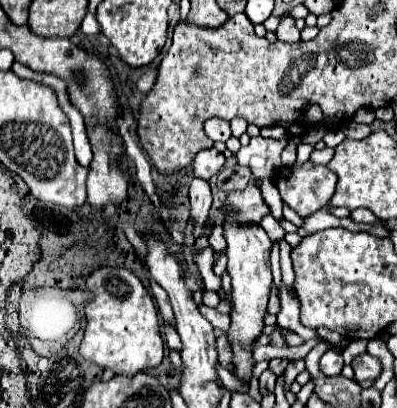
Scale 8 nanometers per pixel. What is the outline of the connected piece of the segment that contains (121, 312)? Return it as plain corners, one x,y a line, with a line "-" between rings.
100,267
90,273
86,279
88,291
94,293
94,299
86,305
86,331
84,339
80,345
80,353
84,359
104,367
104,369
114,369
116,375
136,375
138,371
152,369
160,365
164,357
164,341
160,335
160,321
158,321
158,311
154,305
154,299
148,295
146,287
140,283
140,279
130,273
124,267

